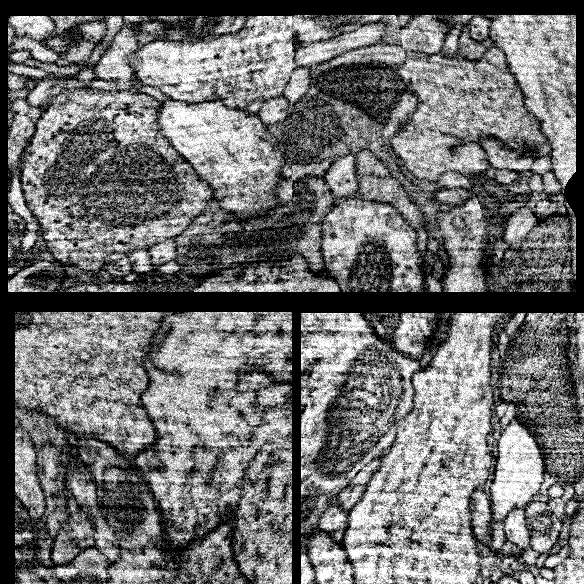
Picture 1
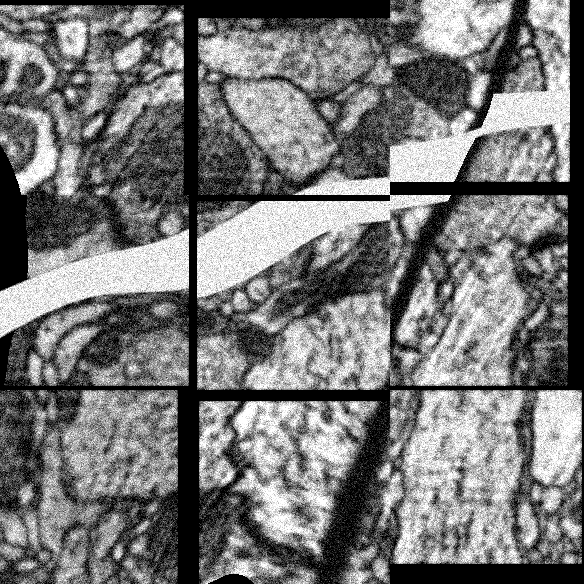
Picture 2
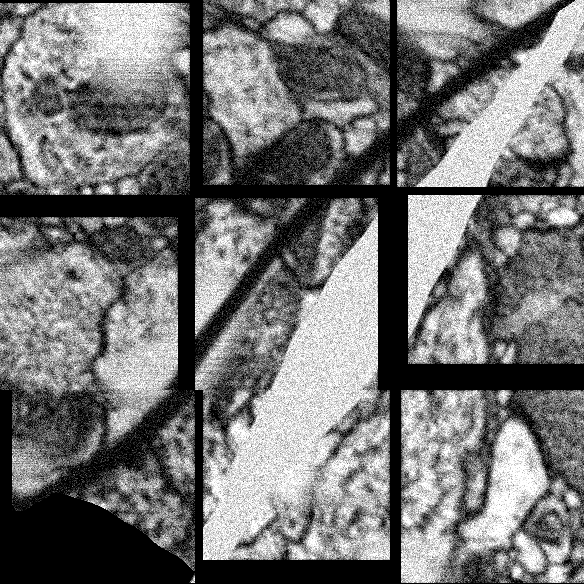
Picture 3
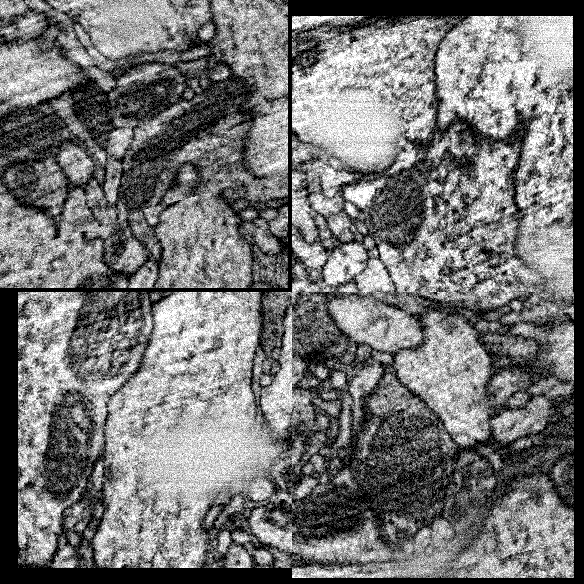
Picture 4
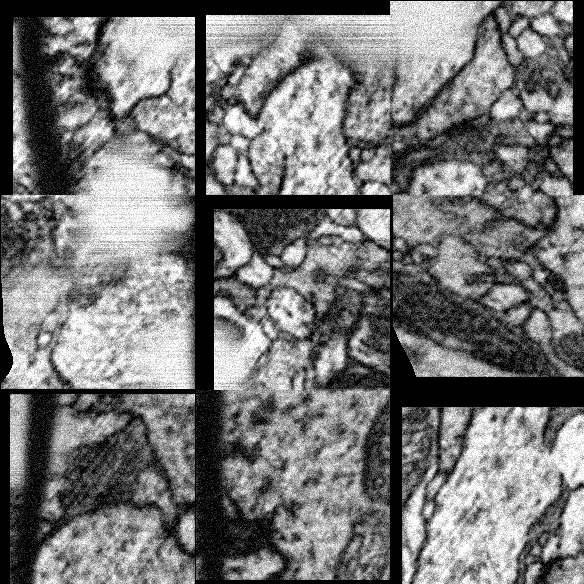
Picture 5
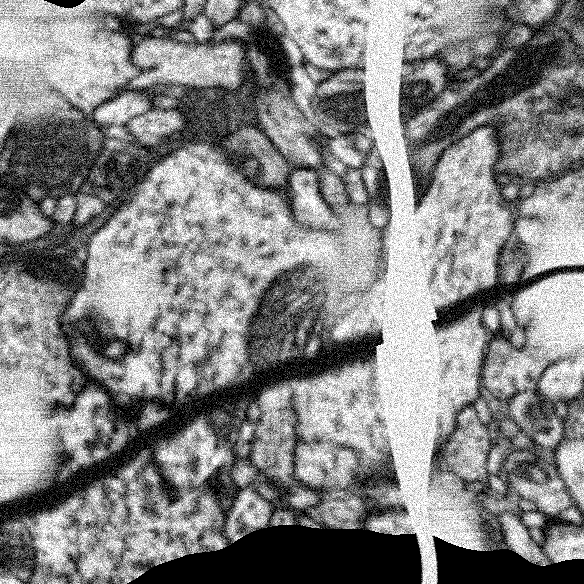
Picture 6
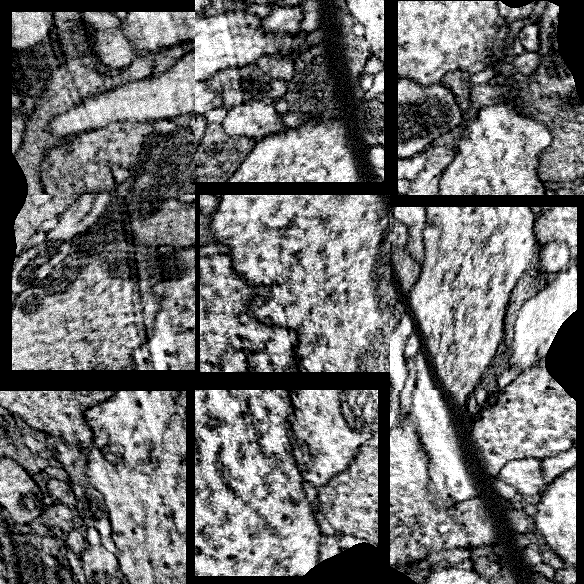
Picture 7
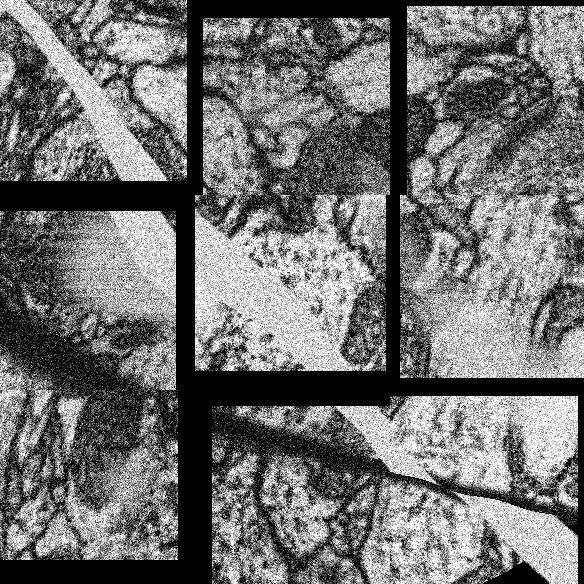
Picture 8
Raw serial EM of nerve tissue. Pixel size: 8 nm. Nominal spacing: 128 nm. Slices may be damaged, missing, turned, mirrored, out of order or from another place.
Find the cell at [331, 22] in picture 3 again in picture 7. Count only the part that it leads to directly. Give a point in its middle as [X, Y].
[257, 120]

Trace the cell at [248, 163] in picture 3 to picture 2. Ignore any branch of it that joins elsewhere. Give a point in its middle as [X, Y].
[285, 123]

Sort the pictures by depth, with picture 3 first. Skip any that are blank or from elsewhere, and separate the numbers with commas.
3, 1, 2, 8, 4, 6, 5, 7

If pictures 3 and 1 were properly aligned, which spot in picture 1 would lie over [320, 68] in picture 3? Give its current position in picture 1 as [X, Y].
[298, 137]

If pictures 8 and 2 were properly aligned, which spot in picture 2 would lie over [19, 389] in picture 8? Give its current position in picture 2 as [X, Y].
[100, 485]

